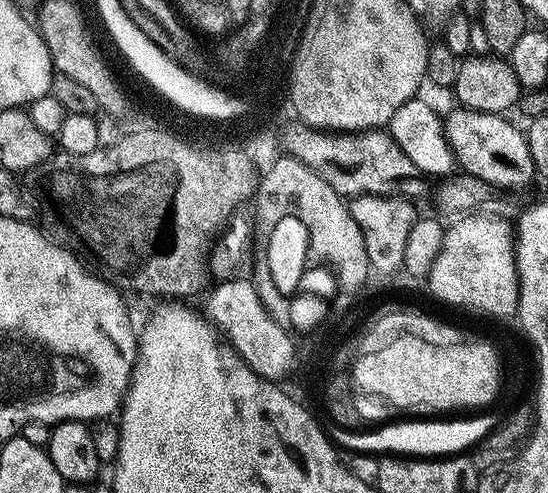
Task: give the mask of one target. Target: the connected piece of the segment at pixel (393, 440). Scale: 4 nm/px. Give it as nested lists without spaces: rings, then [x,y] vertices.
[[[482,413],[479,415],[482,415],[480,417],[476,417],[474,419],[468,419],[472,417],[462,417],[459,419],[462,419],[460,421],[450,421],[451,419],[405,419],[406,421],[400,421],[398,423],[390,423],[388,425],[384,425],[378,429],[374,429],[372,431],[368,431],[366,433],[354,433],[358,431],[353,431],[350,429],[344,429],[341,430],[339,433],[339,437],[336,437],[337,442],[339,441],[346,447],[350,448],[350,451],[356,452],[356,453],[365,453],[365,454],[375,454],[375,455],[395,455],[395,456],[402,456],[402,457],[413,457],[413,458],[441,458],[441,457],[452,457],[464,452],[467,452],[470,448],[473,448],[476,446],[477,443],[479,443],[481,440],[485,438],[489,434],[489,432],[496,429],[498,425],[497,419],[495,420],[492,416],[488,415],[490,413]]]

